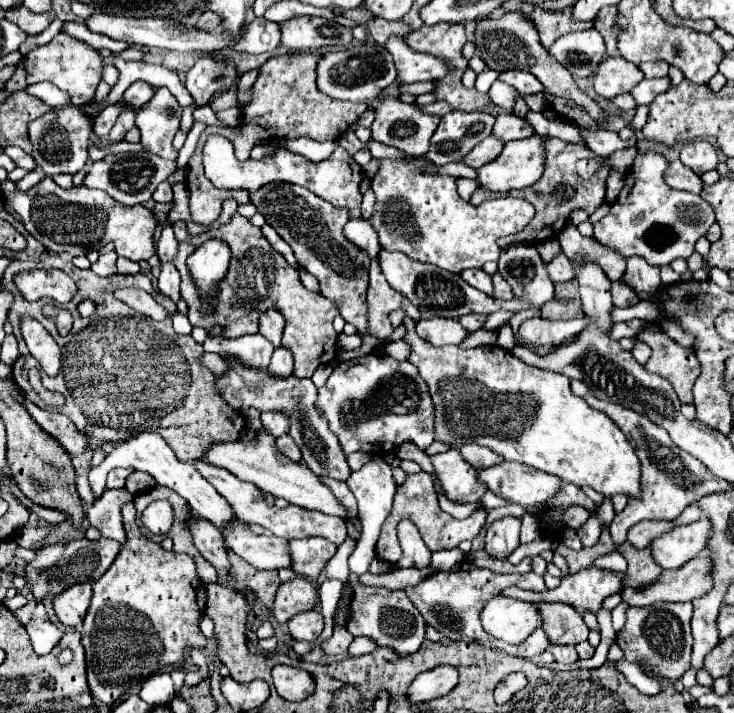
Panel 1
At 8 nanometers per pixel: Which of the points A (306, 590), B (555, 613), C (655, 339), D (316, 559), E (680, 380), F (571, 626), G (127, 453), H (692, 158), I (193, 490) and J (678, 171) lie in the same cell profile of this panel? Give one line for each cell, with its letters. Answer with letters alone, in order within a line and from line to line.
A
B F
C E
D
G I
H
J

